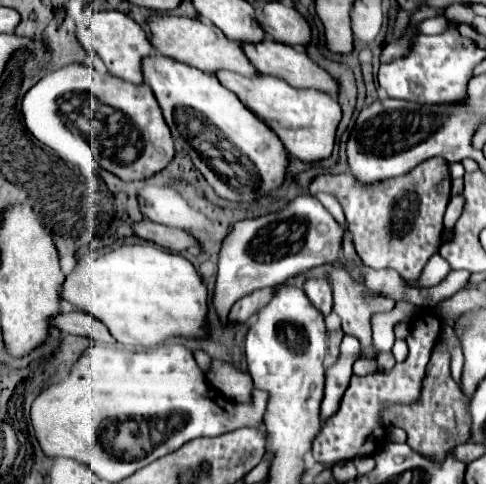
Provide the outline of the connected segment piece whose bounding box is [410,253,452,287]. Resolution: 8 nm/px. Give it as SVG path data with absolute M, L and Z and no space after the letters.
M436 253L436 255L432 255L432 259L428 261L428 267L424 267L424 279L420 279L420 283L410 283L410 285L418 285L418 287L438 285L450 271L452 271L450 263L446 263L444 257L440 257L440 255Z

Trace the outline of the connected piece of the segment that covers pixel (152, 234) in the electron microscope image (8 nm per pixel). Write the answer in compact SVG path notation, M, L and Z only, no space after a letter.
M140 221L134 225L134 233L142 239L148 239L160 247L166 247L170 251L188 251L192 247L200 247L200 243L186 231L182 229L174 229L174 227L166 227L160 223L152 223L152 221Z

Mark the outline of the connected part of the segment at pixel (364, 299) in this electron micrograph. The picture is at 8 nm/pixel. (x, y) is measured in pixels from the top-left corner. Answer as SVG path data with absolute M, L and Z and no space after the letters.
M334 269L330 275L328 275L330 283L332 283L332 291L334 291L334 311L336 315L342 319L342 329L344 333L348 335L354 335L358 341L360 341L360 349L362 349L362 357L366 359L376 359L378 351L374 349L372 345L372 329L370 329L370 317L374 313L380 313L380 311L390 311L394 307L394 301L386 299L386 297L380 297L380 295L366 295L364 287L344 269Z

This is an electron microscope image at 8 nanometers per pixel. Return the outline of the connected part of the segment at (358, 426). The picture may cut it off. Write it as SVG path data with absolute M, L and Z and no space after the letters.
M420 313L414 319L414 329L406 339L410 353L404 363L396 363L390 373L374 373L366 377L352 375L338 411L324 421L324 427L316 437L316 443L312 449L314 459L320 463L338 463L338 461L350 461L354 457L376 453L386 443L386 429L380 423L382 405L412 403L420 395L426 365L438 337L440 337L440 321L430 313Z

